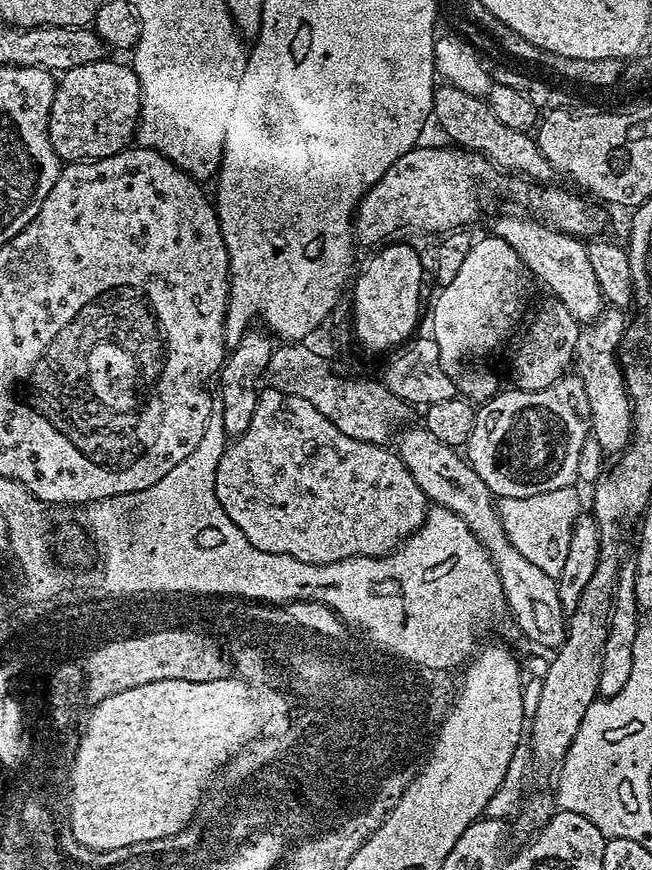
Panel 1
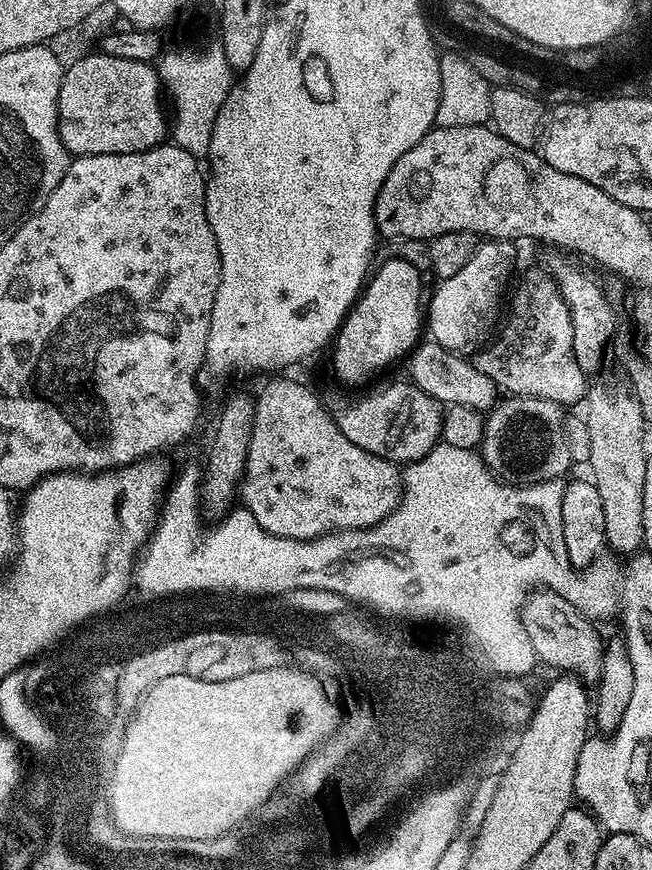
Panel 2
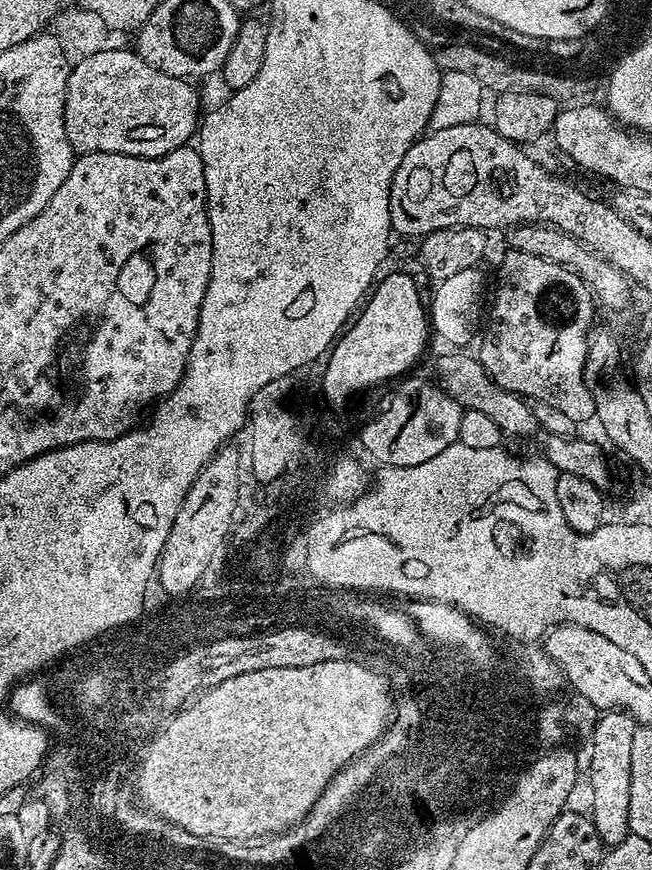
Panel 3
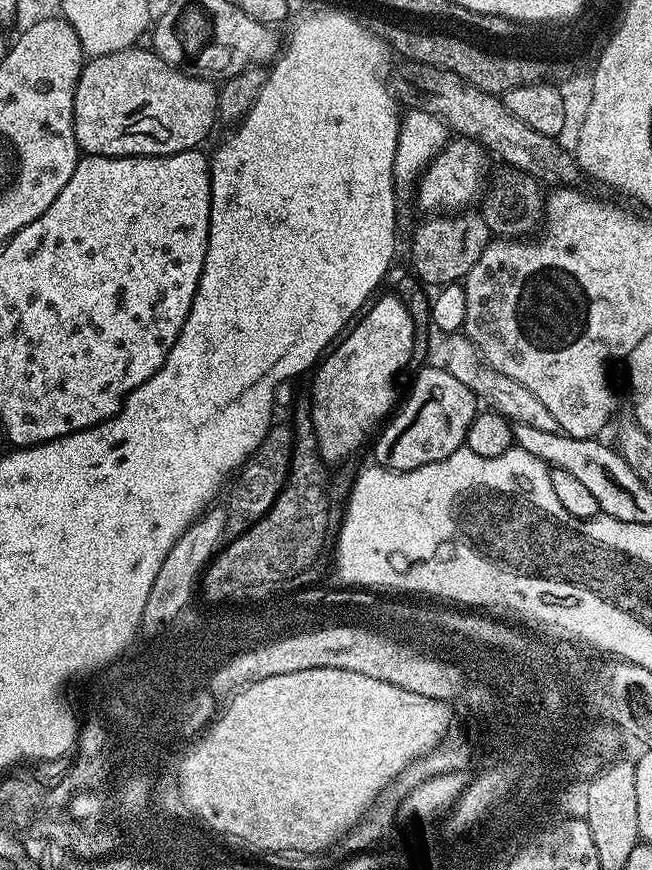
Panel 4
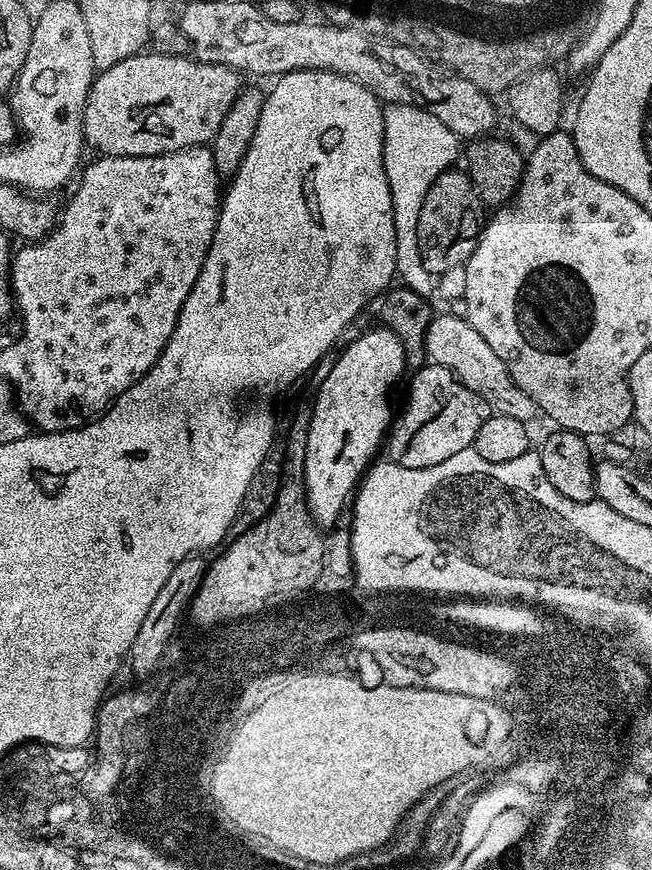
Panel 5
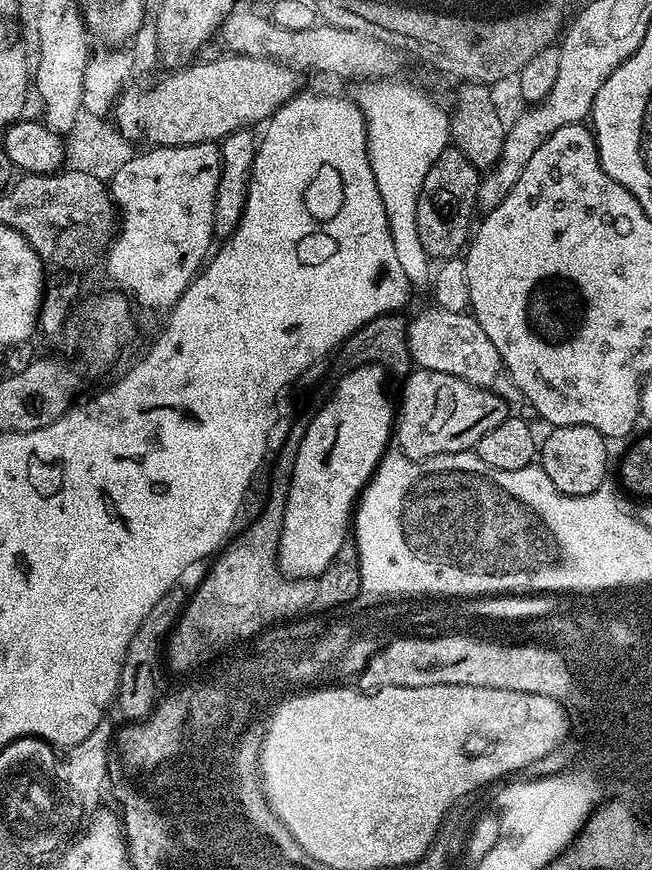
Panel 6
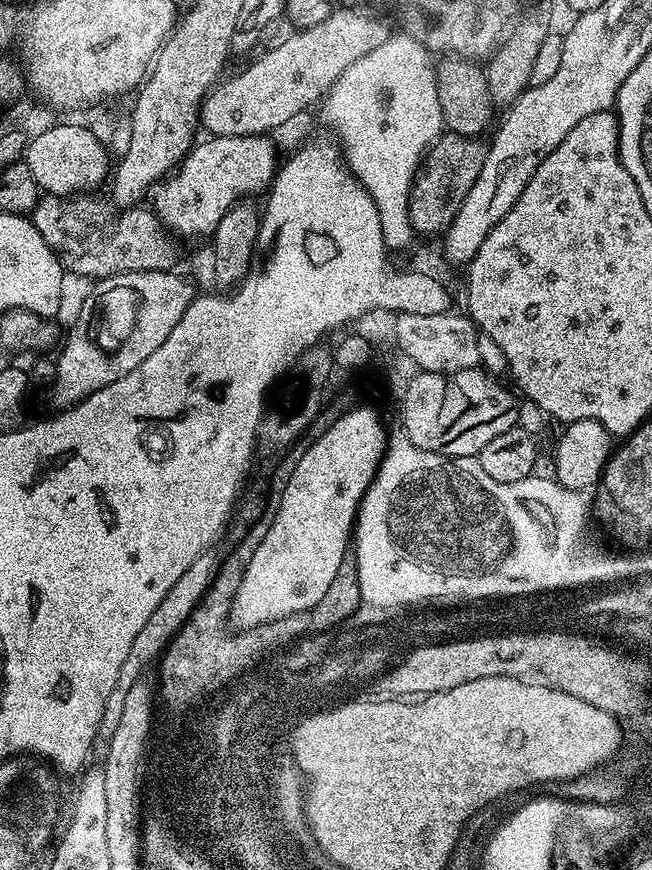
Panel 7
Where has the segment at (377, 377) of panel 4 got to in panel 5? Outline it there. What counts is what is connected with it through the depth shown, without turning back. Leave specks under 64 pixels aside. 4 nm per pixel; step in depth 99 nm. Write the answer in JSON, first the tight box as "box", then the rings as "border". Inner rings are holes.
{"box":[304,326,406,526],"border":[[[383,326],[372,328],[342,348],[339,349],[330,374],[326,374],[326,378],[319,381],[320,389],[314,393],[315,404],[309,420],[309,436],[306,438],[304,494],[308,498],[308,512],[320,526],[334,524],[342,504],[357,491],[362,477],[373,463],[372,455],[379,448],[381,451],[386,433],[394,420],[392,400],[388,395],[391,394],[396,379],[406,372],[402,342],[398,334],[394,334],[389,328]]]}

